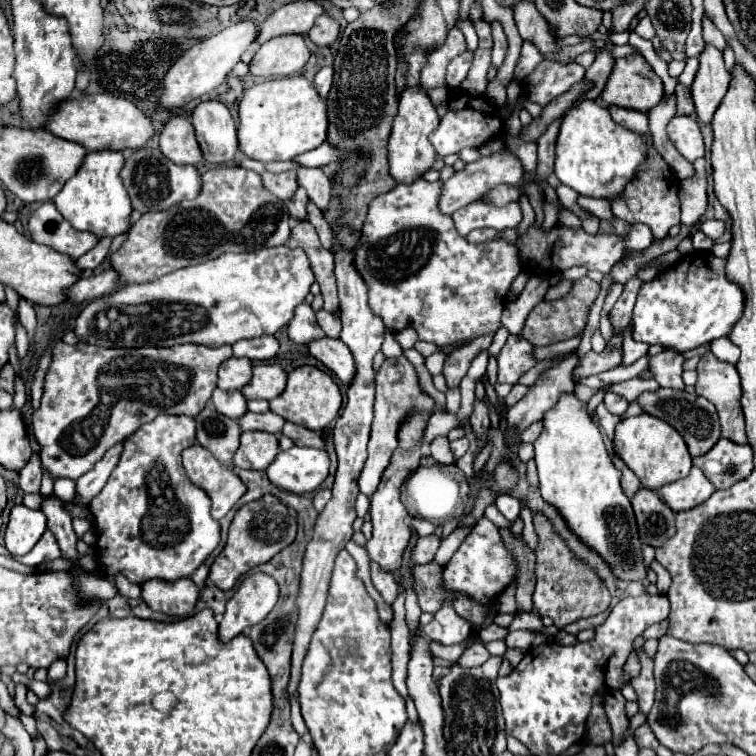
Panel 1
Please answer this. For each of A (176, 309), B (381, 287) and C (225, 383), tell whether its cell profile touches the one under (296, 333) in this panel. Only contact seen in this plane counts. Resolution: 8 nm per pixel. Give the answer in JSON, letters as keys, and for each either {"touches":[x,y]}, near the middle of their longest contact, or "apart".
{"A":{"touches":[294,313]},"B":"apart","C":"apart"}

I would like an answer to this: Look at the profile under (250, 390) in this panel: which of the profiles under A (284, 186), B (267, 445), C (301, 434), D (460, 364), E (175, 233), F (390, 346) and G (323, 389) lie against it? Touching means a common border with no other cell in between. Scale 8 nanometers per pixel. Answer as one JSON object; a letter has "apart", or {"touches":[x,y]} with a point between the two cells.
{"A":"apart","B":"apart","C":"apart","D":"apart","E":"apart","F":"apart","G":{"touches":[282,390]}}

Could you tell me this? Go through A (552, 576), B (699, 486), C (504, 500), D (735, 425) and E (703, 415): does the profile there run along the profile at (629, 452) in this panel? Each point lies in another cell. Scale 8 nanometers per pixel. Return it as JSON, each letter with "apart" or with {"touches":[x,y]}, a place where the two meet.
{"A":"apart","B":{"touches":[676,480]},"C":"apart","D":"apart","E":{"touches":[678,433]}}

